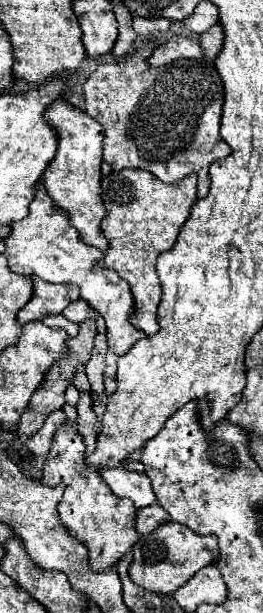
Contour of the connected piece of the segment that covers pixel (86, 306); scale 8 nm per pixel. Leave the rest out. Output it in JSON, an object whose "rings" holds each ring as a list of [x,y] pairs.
{"rings":[[[77,300],[77,302],[71,302],[65,310],[63,310],[63,316],[73,320],[73,322],[85,322],[85,320],[93,320],[97,324],[97,330],[105,330],[105,322],[103,322],[103,316],[91,308],[89,302],[85,300]]]}

